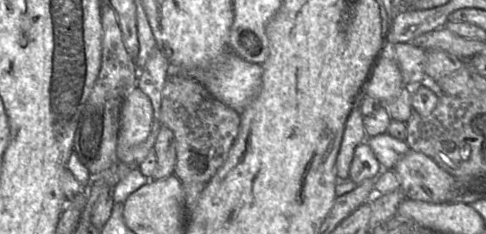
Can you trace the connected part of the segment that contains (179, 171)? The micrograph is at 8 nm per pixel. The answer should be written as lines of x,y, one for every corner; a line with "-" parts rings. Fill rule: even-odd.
170,75
162,91
160,124
169,128
176,141
174,175
182,182
208,184
224,164
238,133
241,115
213,97
199,81

